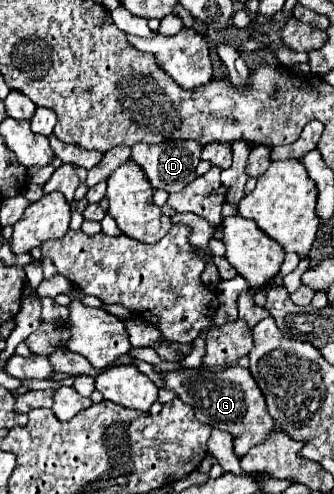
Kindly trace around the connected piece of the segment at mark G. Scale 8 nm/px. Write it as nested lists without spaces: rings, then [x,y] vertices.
[[[241,366],[225,368],[225,370],[183,368],[173,372],[163,372],[161,376],[169,390],[173,390],[185,404],[191,404],[199,422],[211,424],[213,428],[225,430],[233,436],[237,458],[243,458],[247,450],[265,442],[269,434],[275,430],[275,420],[267,414],[265,398],[247,368]]]

